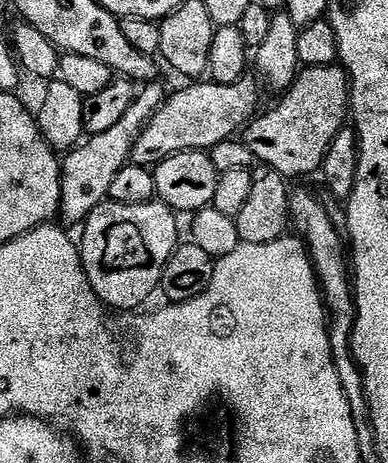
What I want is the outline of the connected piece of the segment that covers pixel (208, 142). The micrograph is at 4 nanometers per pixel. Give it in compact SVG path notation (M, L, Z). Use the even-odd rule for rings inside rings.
M244 77L232 83L195 81L183 85L187 87L181 88L176 95L168 94L163 106L143 126L131 150L130 162L154 168L155 164L171 155L182 151L210 152L221 141L238 136L260 110L260 84L252 79Z

